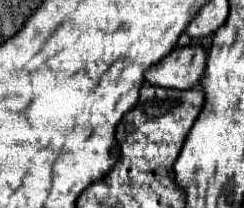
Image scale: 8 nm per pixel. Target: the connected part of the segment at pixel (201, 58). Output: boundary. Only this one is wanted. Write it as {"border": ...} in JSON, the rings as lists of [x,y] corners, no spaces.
{"border":[[[190,44],[172,50],[160,64],[148,68],[144,78],[152,86],[188,90],[200,82],[206,68],[206,50],[200,44]]]}

